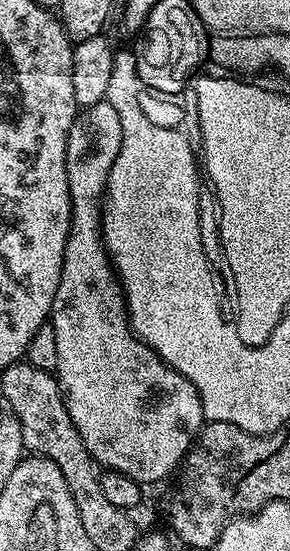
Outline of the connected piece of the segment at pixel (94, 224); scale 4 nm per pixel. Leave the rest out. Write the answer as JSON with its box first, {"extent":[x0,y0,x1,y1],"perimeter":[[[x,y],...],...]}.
{"extent":[50,100,206,484],"perimeter":[[[106,100],[83,107],[77,113],[66,140],[66,178],[70,184],[72,227],[66,240],[62,276],[54,296],[50,325],[54,328],[54,340],[58,340],[58,364],[54,373],[60,383],[66,412],[70,412],[70,420],[74,420],[78,436],[82,436],[82,444],[86,444],[97,467],[147,484],[160,482],[175,470],[177,473],[197,441],[206,419],[194,384],[190,384],[190,380],[186,380],[186,376],[179,374],[172,366],[167,366],[132,331],[124,288],[104,247],[102,199],[108,189],[108,173],[110,168],[114,168],[114,160],[118,160],[121,148],[122,123],[118,120],[118,112],[110,108]]]}

